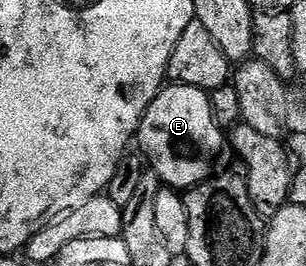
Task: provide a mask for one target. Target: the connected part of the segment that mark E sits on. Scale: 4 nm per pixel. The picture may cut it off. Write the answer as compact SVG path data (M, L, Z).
M176 84L166 85L157 93L141 117L141 129L135 138L138 143L141 141L140 153L152 173L166 187L178 192L188 192L213 177L221 153L227 150L227 134L215 120L209 94L199 88Z

